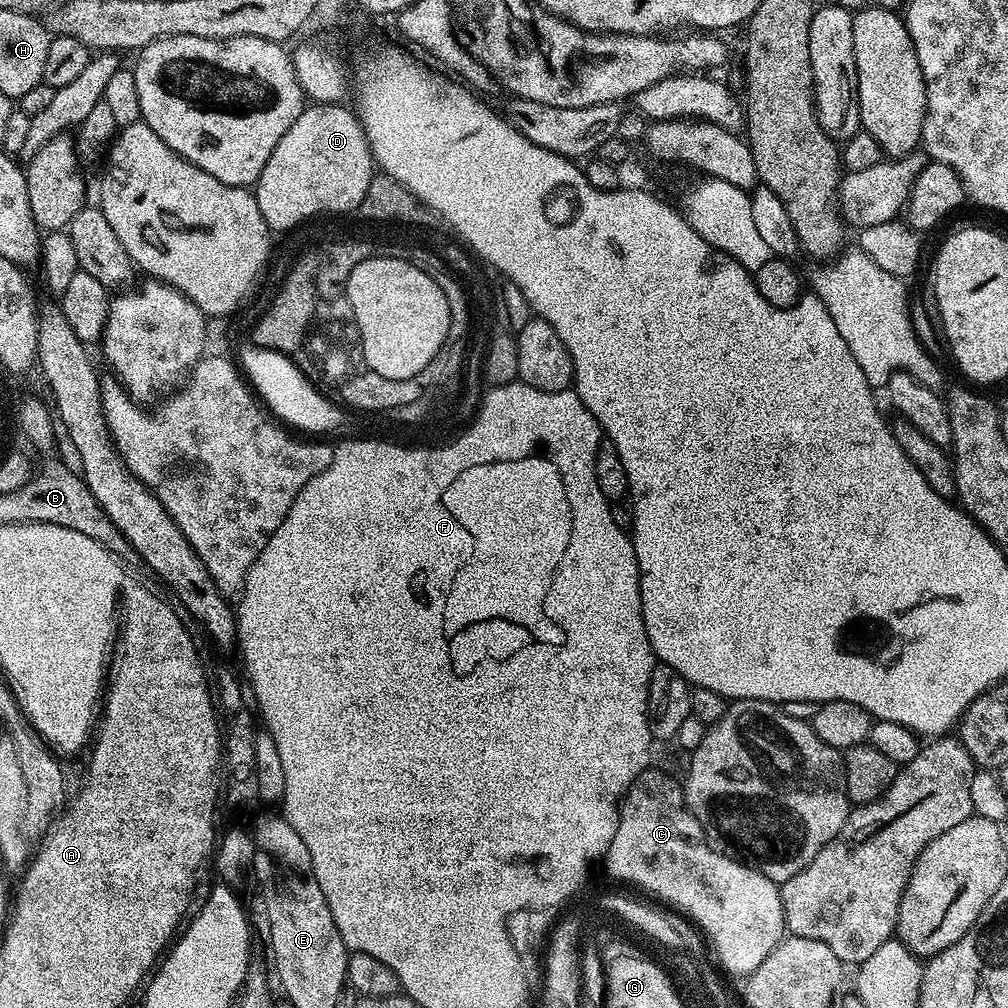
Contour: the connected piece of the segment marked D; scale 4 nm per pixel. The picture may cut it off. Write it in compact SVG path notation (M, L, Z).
M313 103L305 107L304 113L296 119L294 126L290 126L290 130L282 134L282 142L274 146L270 162L266 162L262 174L254 185L256 201L264 209L265 216L272 224L280 227L294 224L302 216L315 214L315 211L321 208L348 208L358 199L363 199L368 192L374 175L372 148L368 144L359 115L351 107L350 109L344 107L343 103Z

